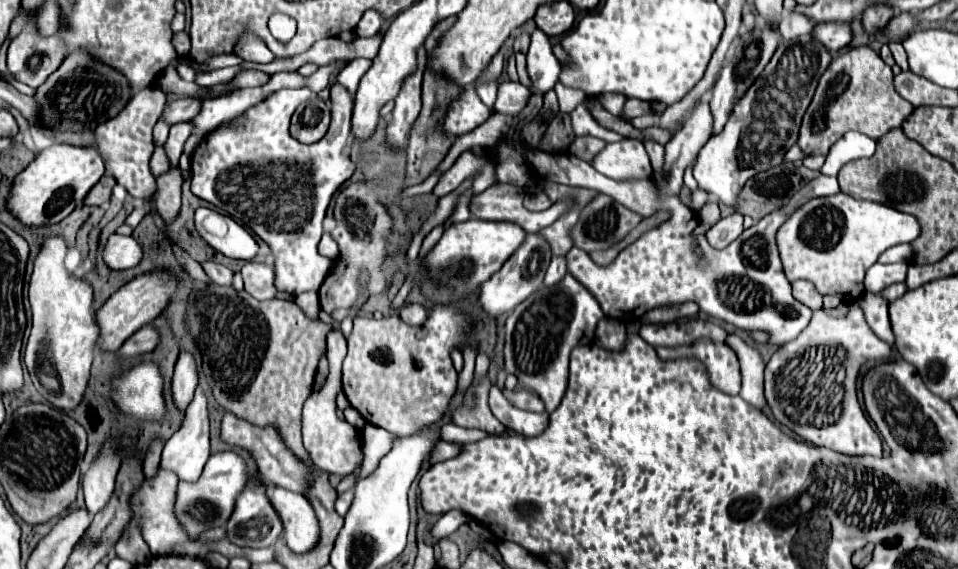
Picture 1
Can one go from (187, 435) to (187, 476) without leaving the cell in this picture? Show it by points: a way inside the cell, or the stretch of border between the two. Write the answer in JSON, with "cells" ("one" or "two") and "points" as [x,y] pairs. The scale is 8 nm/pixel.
{"cells":"one","points":[[196,456]]}

